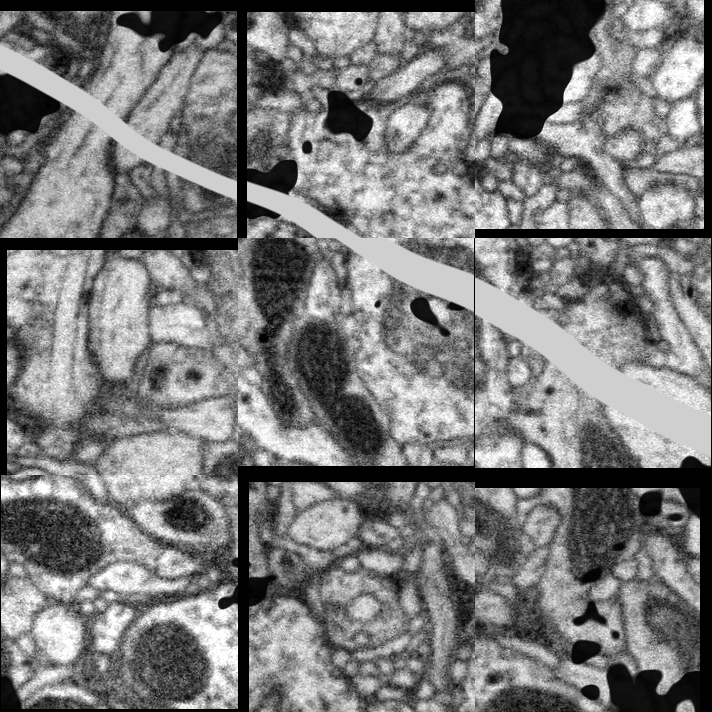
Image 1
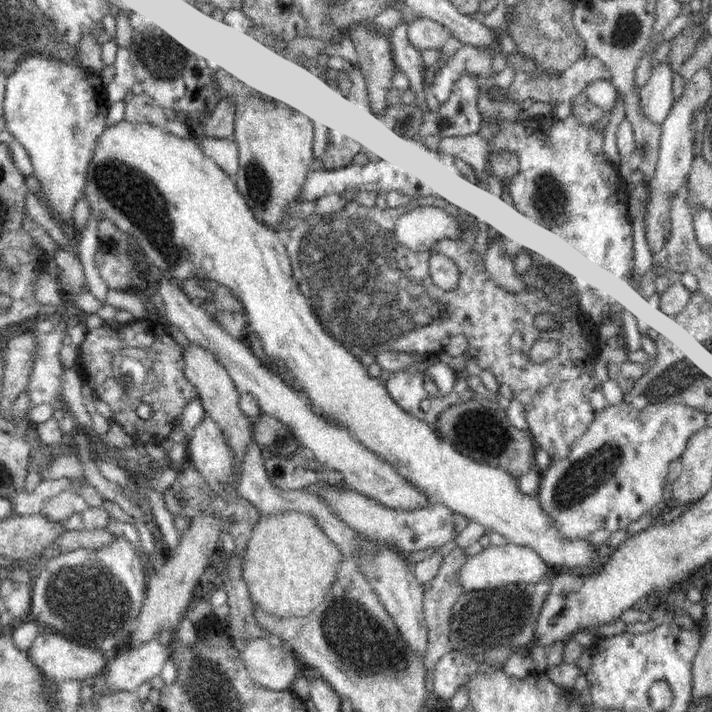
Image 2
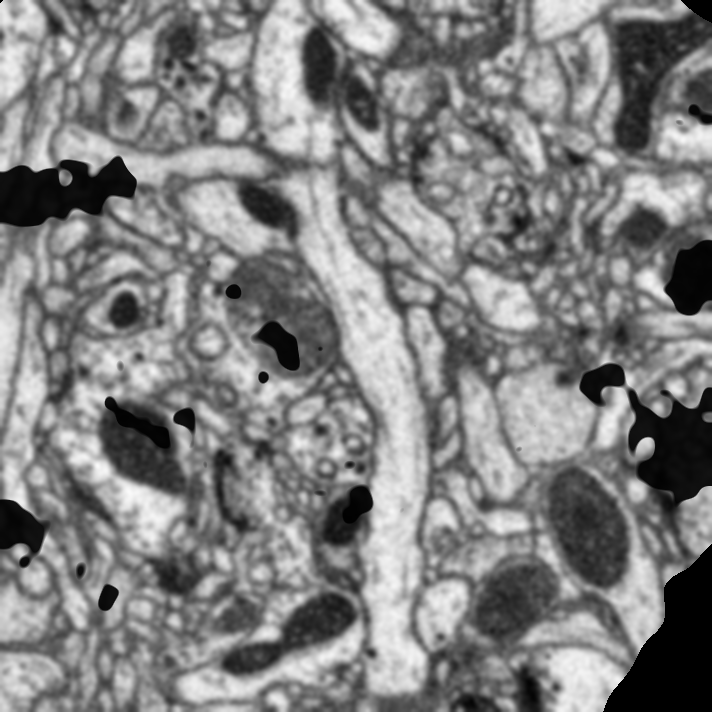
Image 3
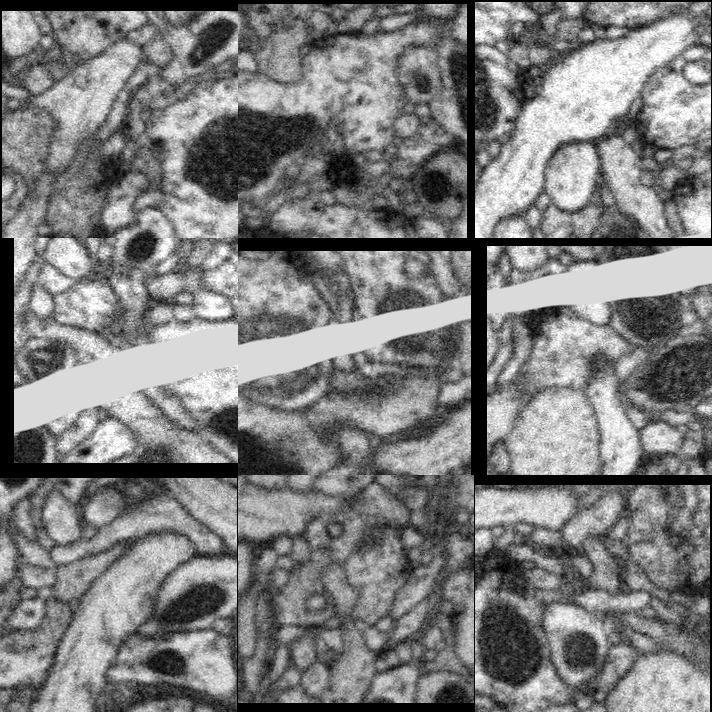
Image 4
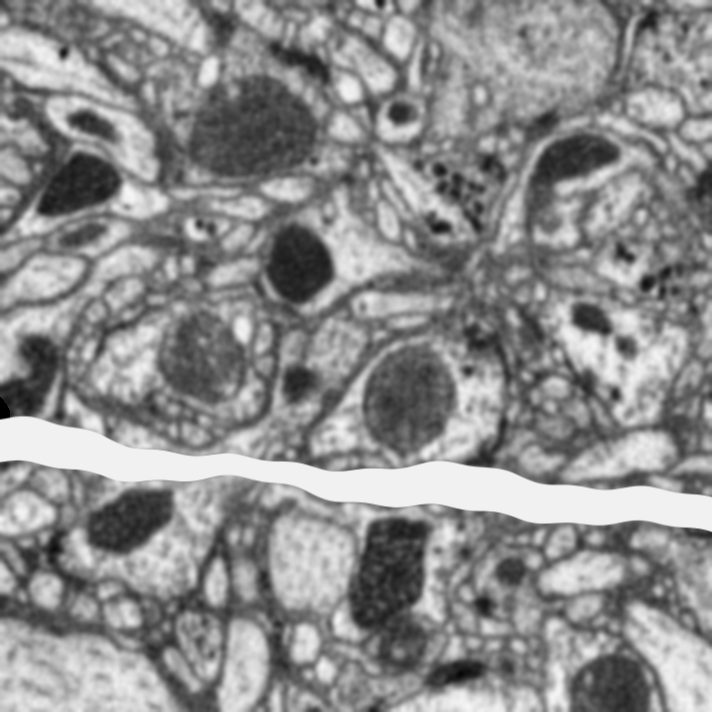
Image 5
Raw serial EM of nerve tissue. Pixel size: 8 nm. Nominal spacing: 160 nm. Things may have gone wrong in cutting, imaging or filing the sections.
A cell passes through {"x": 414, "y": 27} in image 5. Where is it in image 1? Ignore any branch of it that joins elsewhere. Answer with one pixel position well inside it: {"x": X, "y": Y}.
{"x": 660, "y": 206}

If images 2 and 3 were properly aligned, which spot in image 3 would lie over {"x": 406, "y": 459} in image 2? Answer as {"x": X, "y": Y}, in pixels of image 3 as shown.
{"x": 407, "y": 452}

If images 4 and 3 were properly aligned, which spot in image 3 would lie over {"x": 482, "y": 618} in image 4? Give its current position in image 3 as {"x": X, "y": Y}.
{"x": 595, "y": 246}

